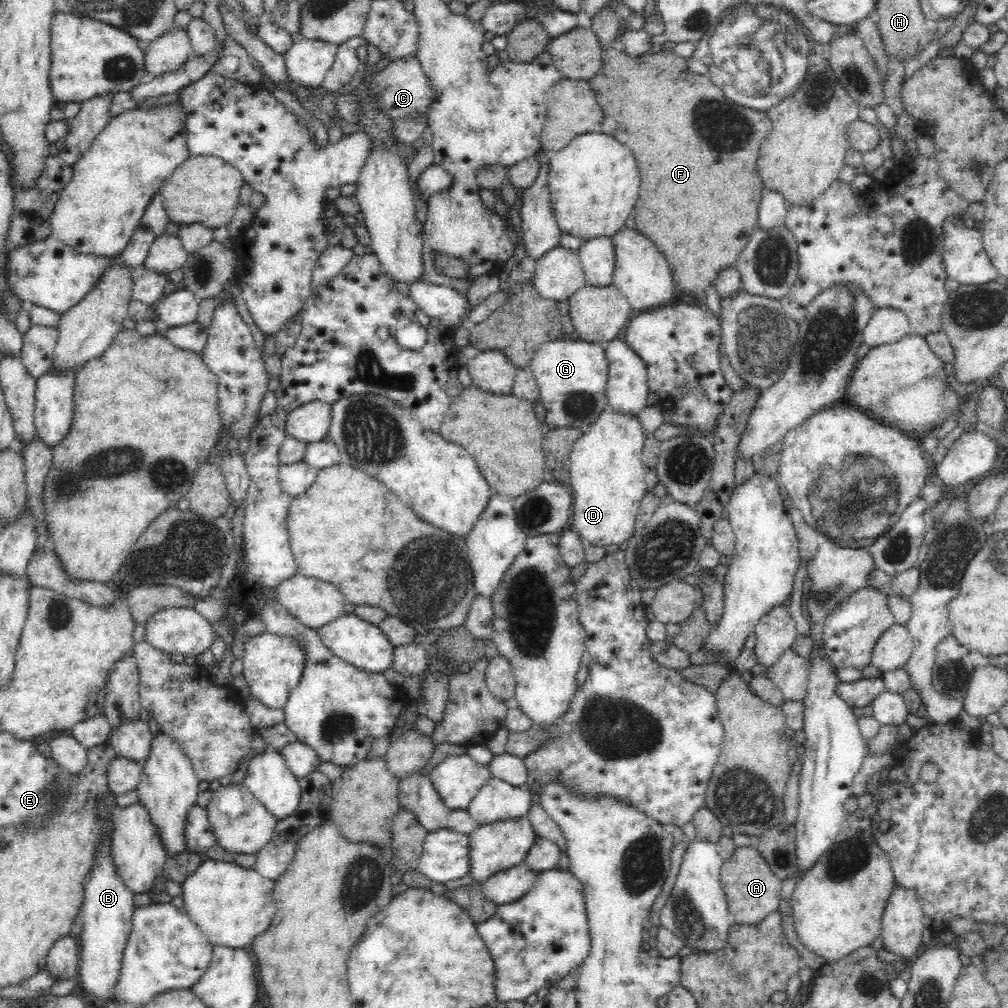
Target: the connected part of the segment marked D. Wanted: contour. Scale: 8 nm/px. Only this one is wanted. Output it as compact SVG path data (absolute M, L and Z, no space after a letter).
M610 408L573 444L567 481L573 494L569 527L580 535L582 542L604 547L620 545L632 536L641 499L648 488L644 481L648 468L641 456L643 446L644 431L638 417Z

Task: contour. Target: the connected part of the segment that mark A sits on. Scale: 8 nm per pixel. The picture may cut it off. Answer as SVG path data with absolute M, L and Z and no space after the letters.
M756 846L736 847L732 858L724 861L720 868L720 885L726 895L728 911L738 924L755 925L768 914L778 911L782 900L781 881L760 855Z

